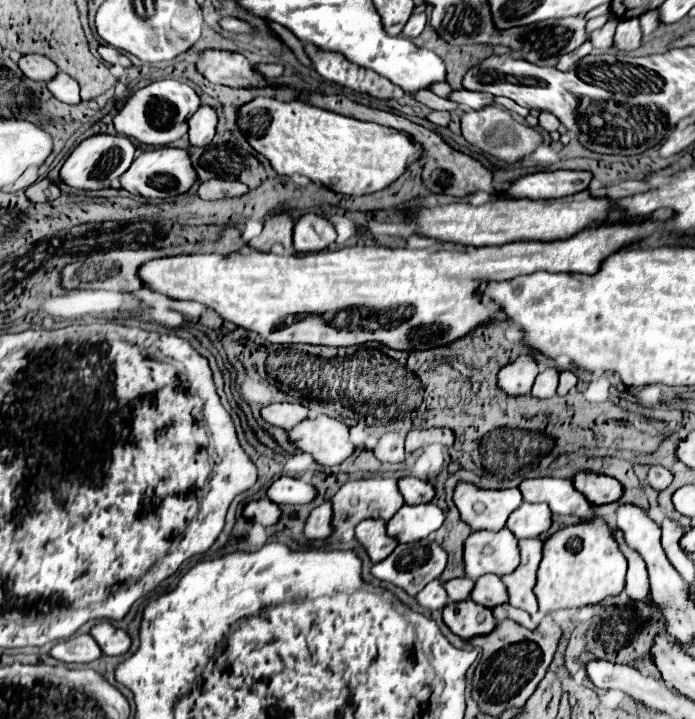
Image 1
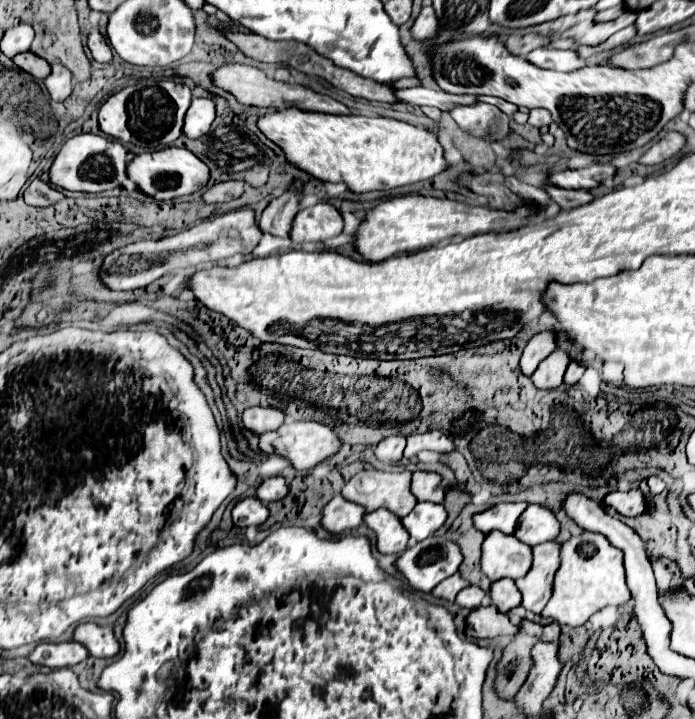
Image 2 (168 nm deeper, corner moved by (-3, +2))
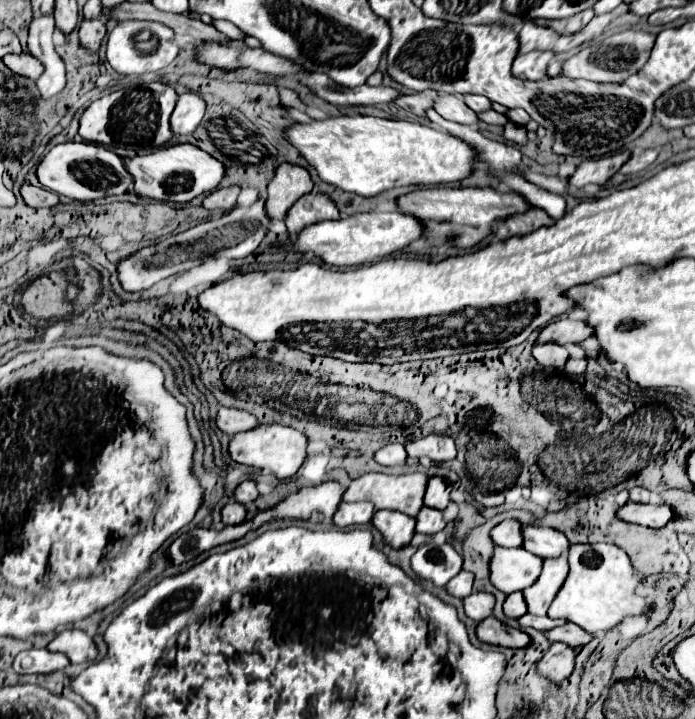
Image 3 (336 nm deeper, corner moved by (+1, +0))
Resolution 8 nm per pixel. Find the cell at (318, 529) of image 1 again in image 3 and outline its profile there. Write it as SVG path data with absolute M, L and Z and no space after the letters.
M342 502L334 514L334 524L338 528L346 528L346 526L364 526L372 520L374 516L374 506L368 502L356 502L356 504L348 504Z

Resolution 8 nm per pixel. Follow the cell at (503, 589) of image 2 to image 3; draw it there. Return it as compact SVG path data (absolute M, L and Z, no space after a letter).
M512 592L506 596L504 606L502 606L504 614L508 618L520 618L522 614L526 614L526 602L522 598L522 592Z

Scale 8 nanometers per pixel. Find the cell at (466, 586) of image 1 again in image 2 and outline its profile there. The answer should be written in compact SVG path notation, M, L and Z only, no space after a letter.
M468 586L468 588L464 588L464 590L456 596L456 604L458 604L458 606L464 606L464 608L468 608L468 610L476 610L476 608L482 606L484 598L486 598L484 590L480 590L478 586Z

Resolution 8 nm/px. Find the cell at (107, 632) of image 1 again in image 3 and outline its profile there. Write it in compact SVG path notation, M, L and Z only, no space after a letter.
M64 630L64 632L60 632L48 644L48 650L68 654L72 664L92 662L92 660L98 658L98 648L96 648L94 640L82 630Z

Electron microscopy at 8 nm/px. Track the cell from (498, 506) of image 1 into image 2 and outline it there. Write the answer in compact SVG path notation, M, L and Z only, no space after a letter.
M518 502L518 504L498 504L482 514L474 516L474 524L480 532L488 534L492 530L500 530L504 534L514 534L516 524L520 514L526 510L526 502Z

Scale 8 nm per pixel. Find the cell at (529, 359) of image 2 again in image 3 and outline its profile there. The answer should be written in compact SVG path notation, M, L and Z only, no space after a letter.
M560 318L552 324L548 324L538 340L536 340L536 346L540 344L578 344L586 338L592 336L592 330L586 328L586 322L574 322L574 320L568 320L568 318Z

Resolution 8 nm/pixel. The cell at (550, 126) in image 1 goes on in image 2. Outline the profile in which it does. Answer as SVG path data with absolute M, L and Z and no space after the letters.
M532 108L532 110L528 112L528 124L530 124L530 126L540 128L540 126L548 126L550 122L552 122L552 118L548 116L548 112L546 112L544 108Z

